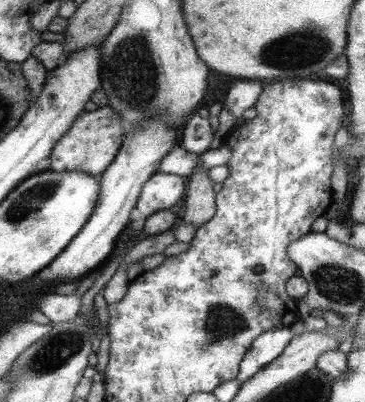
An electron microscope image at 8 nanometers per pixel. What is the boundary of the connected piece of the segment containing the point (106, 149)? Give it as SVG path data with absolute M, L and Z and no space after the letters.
M108 105L97 107L93 111L83 111L69 132L57 142L50 154L50 171L84 171L91 175L104 172L113 161L118 149L121 148L126 130L123 127L121 116Z

